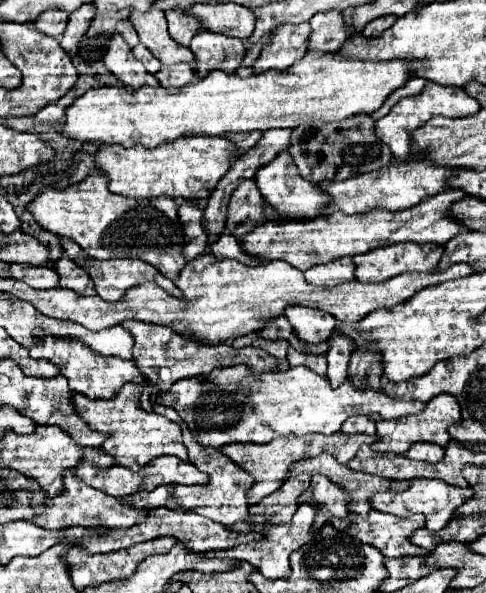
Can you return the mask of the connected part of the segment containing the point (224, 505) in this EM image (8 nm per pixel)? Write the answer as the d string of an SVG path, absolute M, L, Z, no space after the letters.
M147 382L149 390L151 390L151 404L153 404L153 410L157 414L163 414L165 418L177 422L183 430L183 442L187 446L187 452L189 452L189 460L203 472L209 474L209 484L205 486L181 486L181 484L169 484L169 486L157 486L153 492L145 492L145 490L139 490L131 496L125 496L121 498L123 504L129 504L129 506L137 506L137 508L157 508L157 506L167 506L167 508L185 508L185 510L195 510L197 514L201 516L207 516L211 520L217 520L221 524L227 524L227 526L233 526L235 522L241 522L241 520L251 520L251 514L249 514L249 504L247 504L247 490L249 486L253 486L253 476L249 472L245 472L241 466L233 464L223 452L219 450L213 450L213 448L207 448L207 446L201 446L197 442L193 442L193 436L187 428L187 424L179 418L179 414L173 410L173 408L165 408L165 406L159 406L155 404L155 398L157 398L157 384L153 382Z

